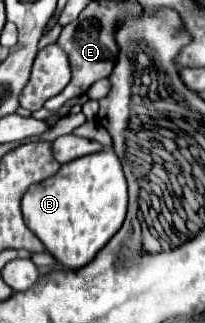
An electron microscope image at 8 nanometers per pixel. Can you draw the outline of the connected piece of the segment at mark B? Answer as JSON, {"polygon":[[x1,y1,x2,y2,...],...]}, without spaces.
{"polygon":[[112,149,62,165,56,175,32,185,22,197,24,223,44,243,46,251,68,269,80,269,92,261,122,227,126,207,128,187,120,159]]}

